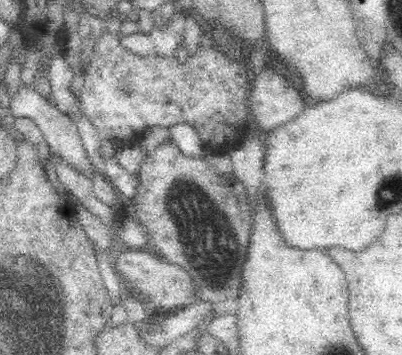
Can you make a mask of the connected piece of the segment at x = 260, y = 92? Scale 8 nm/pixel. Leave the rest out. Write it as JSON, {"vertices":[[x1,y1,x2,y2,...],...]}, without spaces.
{"vertices":[[274,65,252,81,249,102,254,127,267,132,294,120,308,106,302,92]]}

